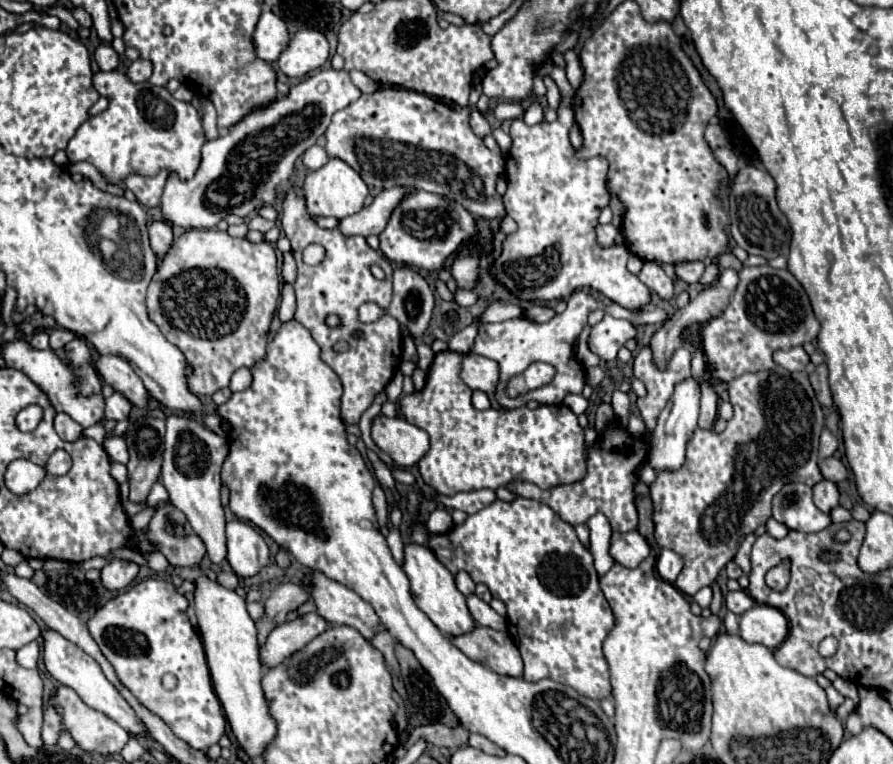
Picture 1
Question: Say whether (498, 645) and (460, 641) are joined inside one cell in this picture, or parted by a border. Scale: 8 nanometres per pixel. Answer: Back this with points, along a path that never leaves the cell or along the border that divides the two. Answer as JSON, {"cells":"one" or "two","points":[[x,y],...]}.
{"cells":"one","points":[[484,641]]}

